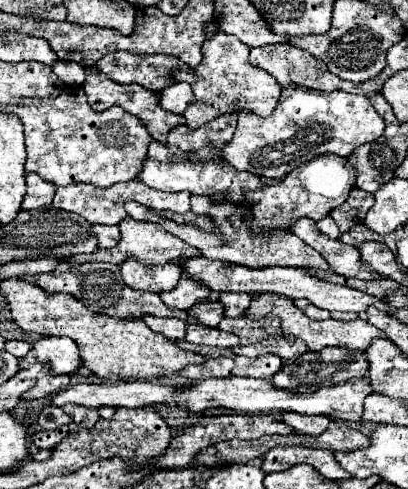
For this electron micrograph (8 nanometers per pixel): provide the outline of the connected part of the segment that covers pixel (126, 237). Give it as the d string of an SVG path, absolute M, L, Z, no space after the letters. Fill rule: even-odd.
M127 217L121 223L121 243L117 247L103 249L103 251L97 249L95 253L89 253L89 255L79 253L79 255L75 255L75 257L69 259L69 265L79 265L79 263L115 263L115 265L121 265L125 259L133 257L139 263L143 263L147 267L153 267L153 265L165 265L165 263L171 263L171 261L177 261L177 259L199 257L199 255L201 255L199 249L195 249L189 243L181 241L179 237L171 235L159 223L149 223L149 221L139 221L139 219Z

